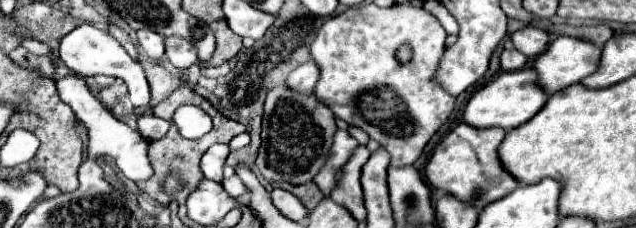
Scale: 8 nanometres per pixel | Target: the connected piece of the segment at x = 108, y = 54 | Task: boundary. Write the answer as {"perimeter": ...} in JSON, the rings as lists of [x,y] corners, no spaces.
{"perimeter":[[[89,23],[79,25],[77,29],[73,29],[69,35],[65,35],[61,39],[61,49],[59,49],[59,57],[63,59],[63,63],[73,69],[75,73],[83,75],[83,77],[91,77],[91,75],[111,75],[111,77],[121,77],[127,83],[129,99],[134,106],[147,107],[151,101],[151,93],[149,93],[149,83],[145,79],[143,67],[139,65],[139,61],[131,59],[127,55],[127,51],[103,29],[97,29]]]}

